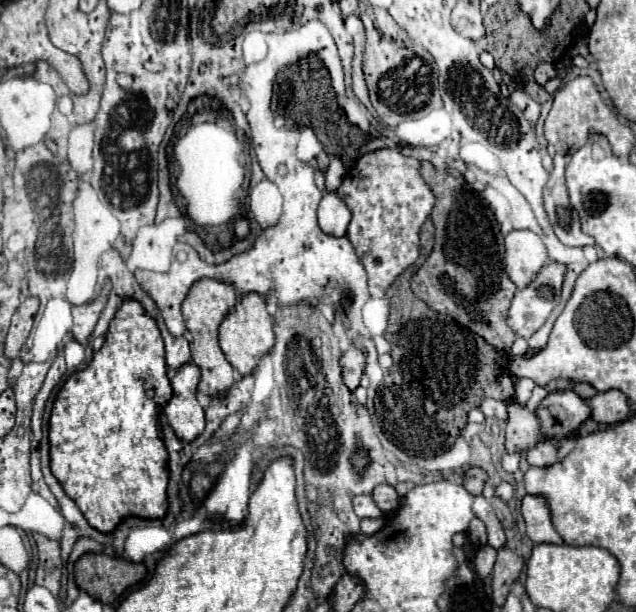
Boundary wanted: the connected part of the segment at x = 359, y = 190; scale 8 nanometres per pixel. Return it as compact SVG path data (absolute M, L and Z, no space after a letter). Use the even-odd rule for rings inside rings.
M395 149L369 151L347 171L335 191L353 213L347 239L365 265L371 297L383 297L391 283L419 257L419 231L435 205L435 195L419 169L421 163L417 159L405 157Z

